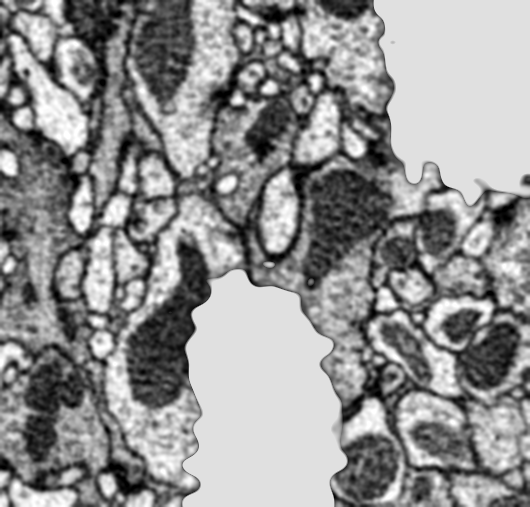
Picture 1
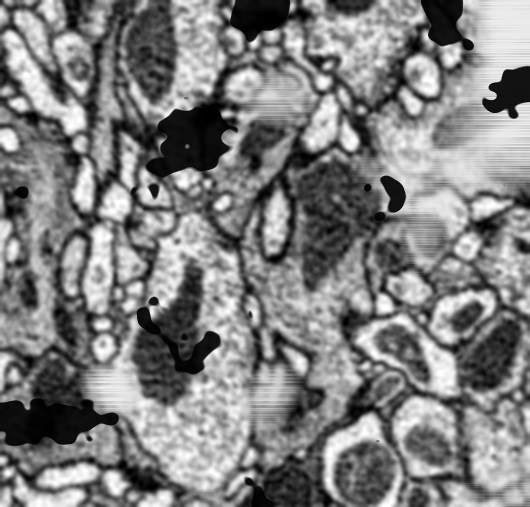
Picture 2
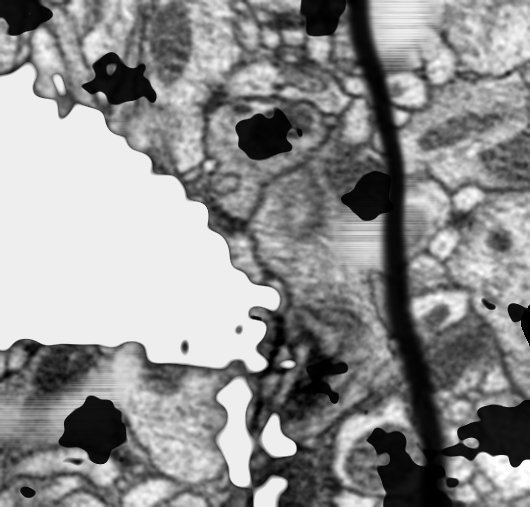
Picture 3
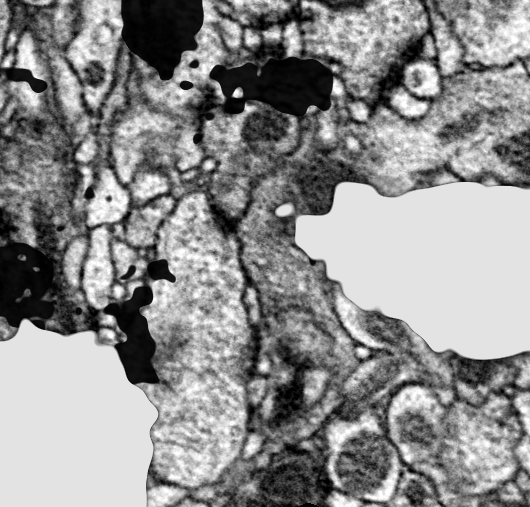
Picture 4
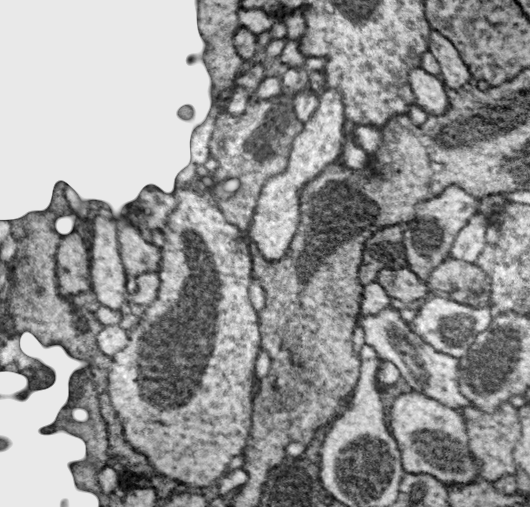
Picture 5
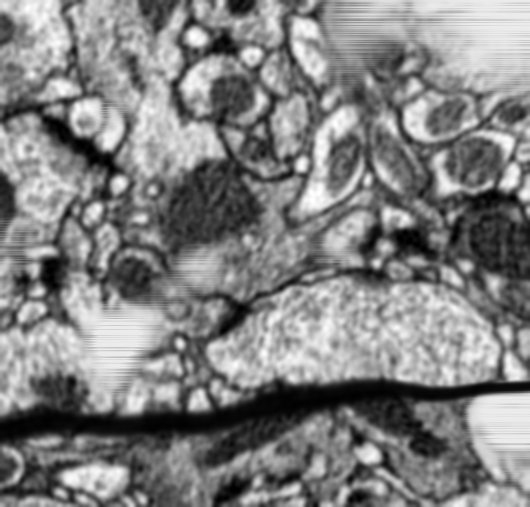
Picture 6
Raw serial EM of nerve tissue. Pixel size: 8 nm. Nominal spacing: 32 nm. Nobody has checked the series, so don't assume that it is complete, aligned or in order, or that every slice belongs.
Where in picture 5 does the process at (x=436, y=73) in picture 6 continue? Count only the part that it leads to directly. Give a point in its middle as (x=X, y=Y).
(x=493, y=436)

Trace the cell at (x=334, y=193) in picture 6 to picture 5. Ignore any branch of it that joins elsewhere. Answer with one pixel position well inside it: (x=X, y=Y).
(x=432, y=373)

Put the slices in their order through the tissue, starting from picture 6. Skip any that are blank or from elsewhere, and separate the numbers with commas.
6, 4, 3, 2, 1, 5

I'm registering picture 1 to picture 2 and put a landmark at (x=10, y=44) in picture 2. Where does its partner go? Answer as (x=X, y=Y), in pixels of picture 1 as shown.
(x=14, y=48)

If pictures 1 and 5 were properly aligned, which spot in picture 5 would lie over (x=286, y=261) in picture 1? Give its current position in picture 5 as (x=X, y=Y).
(x=282, y=258)

